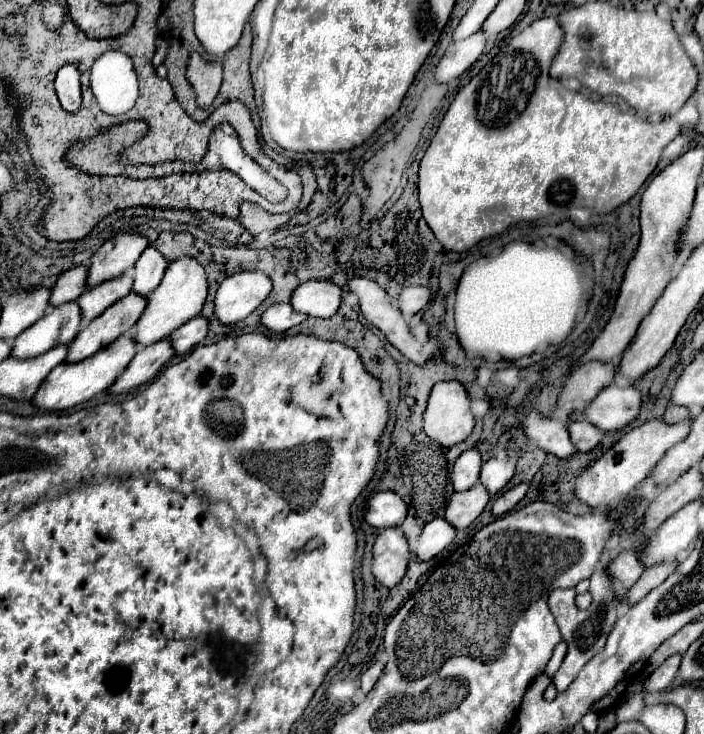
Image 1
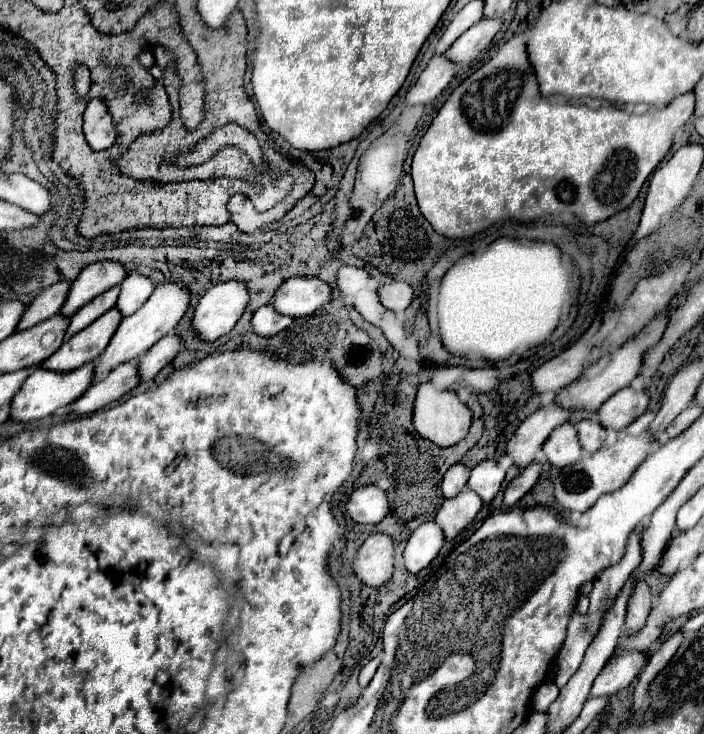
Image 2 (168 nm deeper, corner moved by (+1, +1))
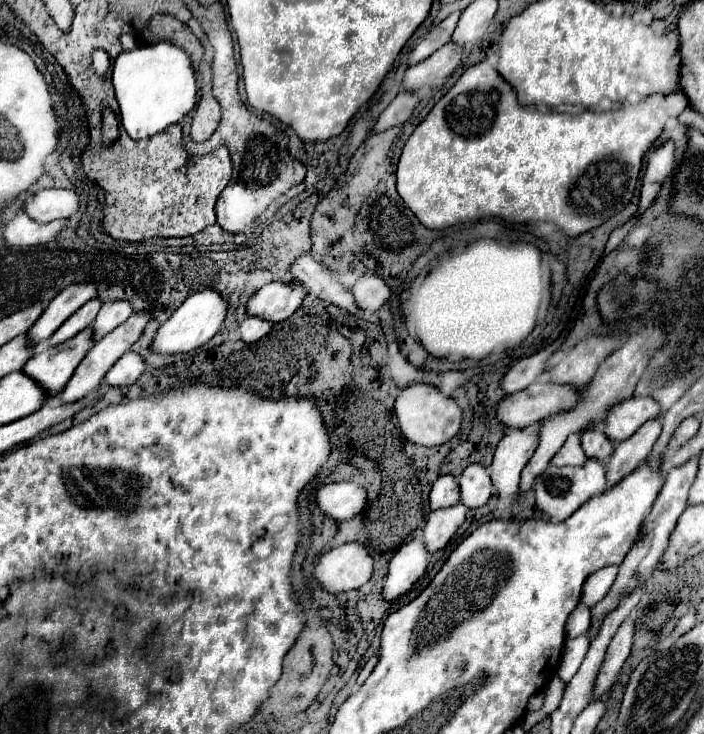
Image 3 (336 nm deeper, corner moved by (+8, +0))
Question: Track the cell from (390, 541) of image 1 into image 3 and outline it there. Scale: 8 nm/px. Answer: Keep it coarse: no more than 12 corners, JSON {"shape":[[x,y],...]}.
{"shape":[[346,543],[318,559],[314,577],[328,593],[362,587],[374,561]]}

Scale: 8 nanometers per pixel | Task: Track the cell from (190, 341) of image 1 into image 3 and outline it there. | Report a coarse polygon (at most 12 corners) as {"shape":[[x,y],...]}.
{"shape":[[138,353],[118,359],[106,383],[114,387],[132,385],[144,371]]}

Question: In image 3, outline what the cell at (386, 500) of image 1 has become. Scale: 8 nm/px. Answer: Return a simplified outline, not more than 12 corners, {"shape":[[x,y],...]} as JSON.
{"shape":[[352,481],[318,489],[326,517],[346,521],[364,511],[366,491]]}

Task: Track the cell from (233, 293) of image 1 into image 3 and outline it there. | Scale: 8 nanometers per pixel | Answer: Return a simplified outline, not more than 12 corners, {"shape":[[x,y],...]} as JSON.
{"shape":[[190,295],[156,331],[152,351],[188,353],[210,341],[226,301]]}

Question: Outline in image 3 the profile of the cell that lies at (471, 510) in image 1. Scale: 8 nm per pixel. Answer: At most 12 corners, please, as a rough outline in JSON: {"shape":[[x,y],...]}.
{"shape":[[462,503],[428,515],[424,545],[436,553],[464,523]]}

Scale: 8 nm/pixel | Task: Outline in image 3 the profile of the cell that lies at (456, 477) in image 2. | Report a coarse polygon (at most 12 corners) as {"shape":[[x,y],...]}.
{"shape":[[452,475],[436,479],[430,491],[430,509],[452,507],[460,489]]}

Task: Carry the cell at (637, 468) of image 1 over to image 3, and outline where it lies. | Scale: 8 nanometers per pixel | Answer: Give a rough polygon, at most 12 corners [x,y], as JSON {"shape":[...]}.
{"shape":[[606,463],[536,477],[536,507],[564,521],[606,489]]}

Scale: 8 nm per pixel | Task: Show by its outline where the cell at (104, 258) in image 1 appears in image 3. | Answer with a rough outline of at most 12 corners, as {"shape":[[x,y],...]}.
{"shape":[[70,285],[48,303],[26,337],[38,345],[84,303],[94,285]]}

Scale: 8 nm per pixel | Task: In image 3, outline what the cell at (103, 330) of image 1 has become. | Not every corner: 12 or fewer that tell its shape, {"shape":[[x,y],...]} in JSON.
{"shape":[[88,327],[22,367],[46,399],[66,387],[94,341]]}

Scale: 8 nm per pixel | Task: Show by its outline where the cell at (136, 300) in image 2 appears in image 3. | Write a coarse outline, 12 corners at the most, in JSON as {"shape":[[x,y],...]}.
{"shape":[[126,301],[104,303],[94,319],[92,341],[100,341],[130,317]]}

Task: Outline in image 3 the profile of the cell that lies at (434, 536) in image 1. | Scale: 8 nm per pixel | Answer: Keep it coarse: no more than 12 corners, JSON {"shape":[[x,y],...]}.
{"shape":[[422,539],[402,545],[388,563],[384,601],[406,595],[426,575]]}

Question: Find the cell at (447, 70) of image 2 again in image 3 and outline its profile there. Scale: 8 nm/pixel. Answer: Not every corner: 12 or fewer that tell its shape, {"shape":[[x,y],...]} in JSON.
{"shape":[[398,93],[380,113],[370,135],[402,125],[418,103],[416,93]]}

